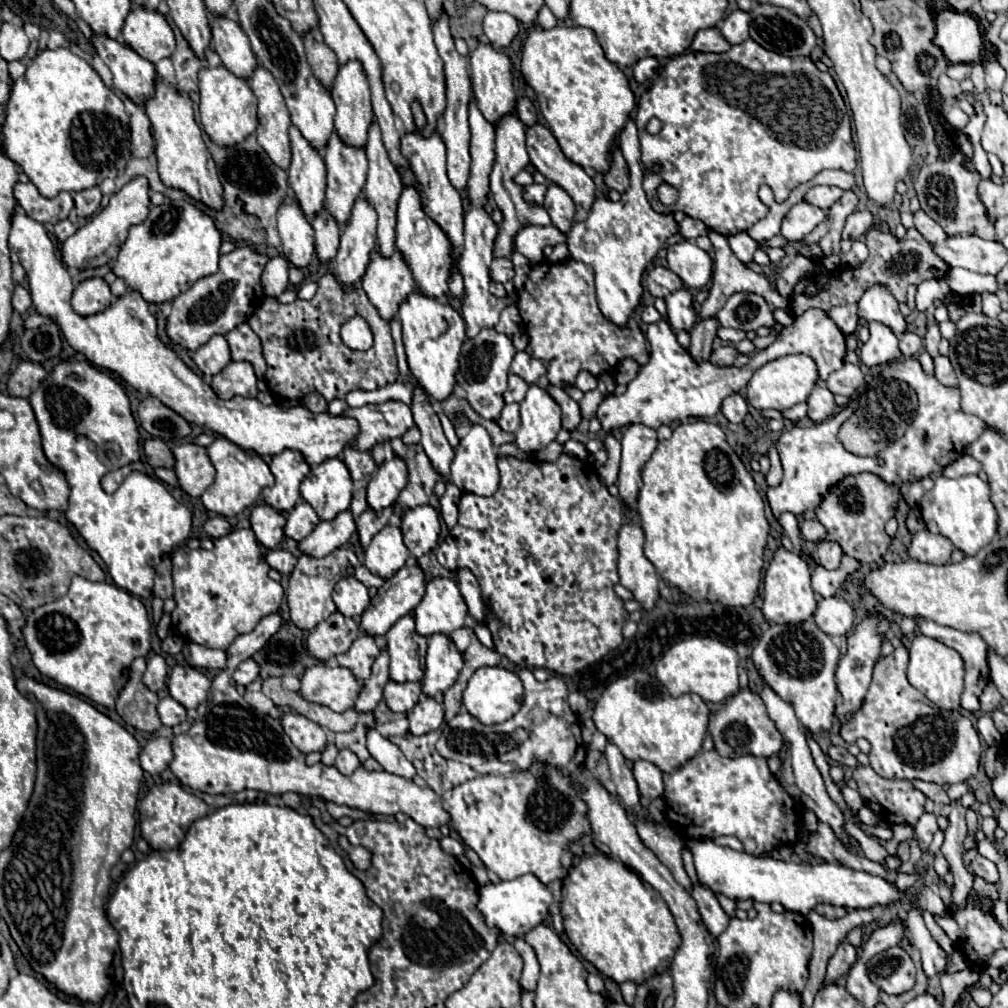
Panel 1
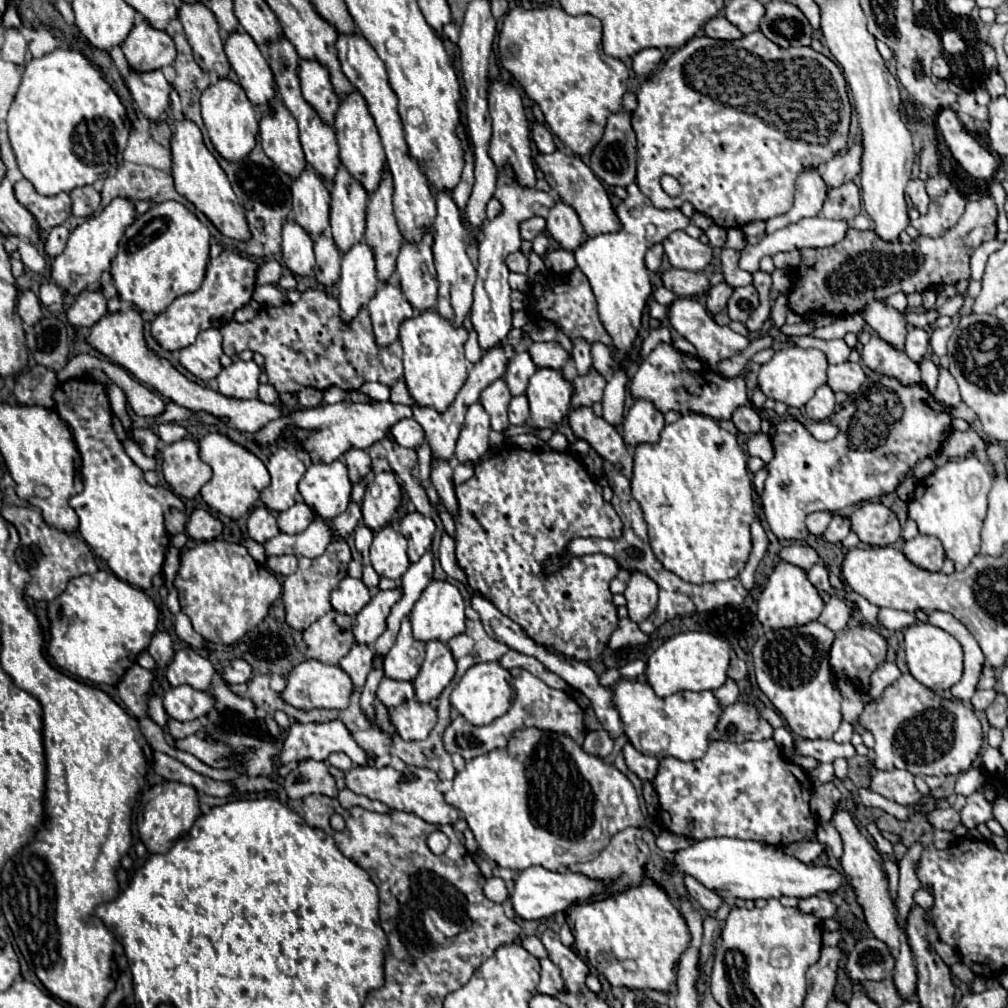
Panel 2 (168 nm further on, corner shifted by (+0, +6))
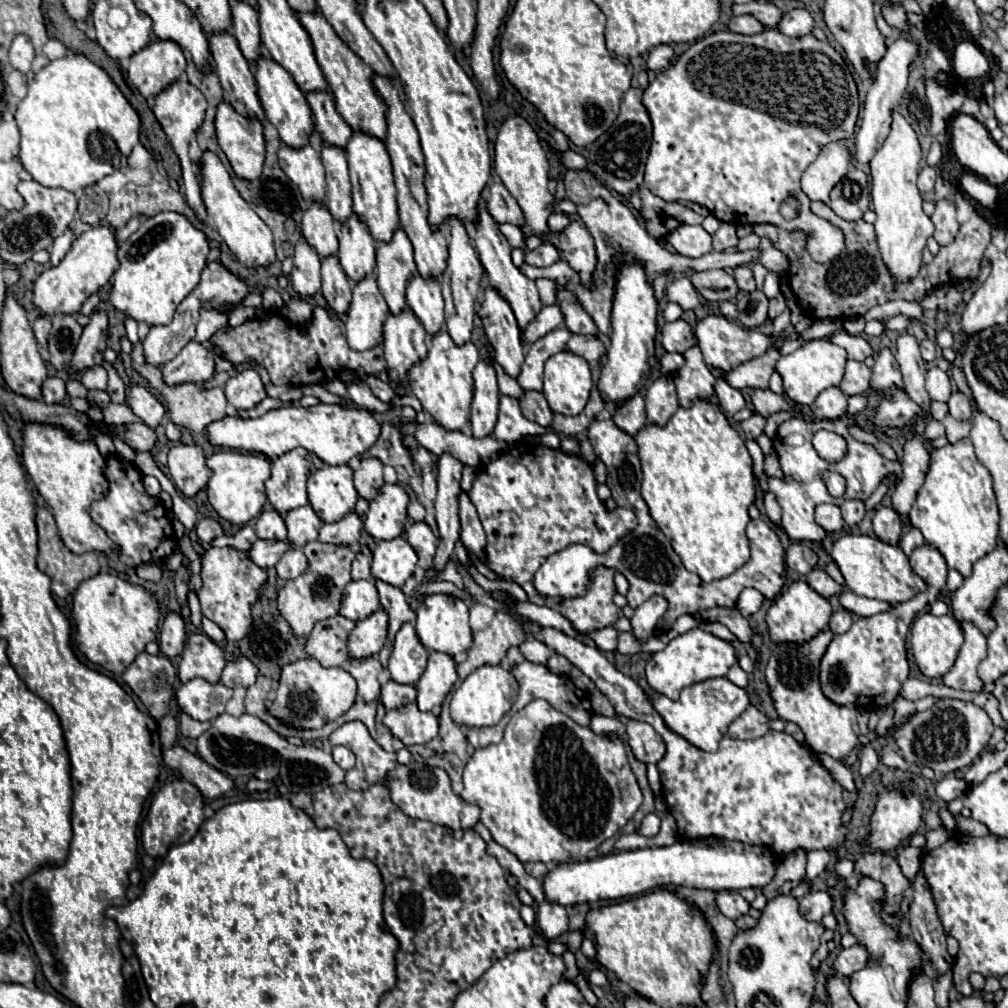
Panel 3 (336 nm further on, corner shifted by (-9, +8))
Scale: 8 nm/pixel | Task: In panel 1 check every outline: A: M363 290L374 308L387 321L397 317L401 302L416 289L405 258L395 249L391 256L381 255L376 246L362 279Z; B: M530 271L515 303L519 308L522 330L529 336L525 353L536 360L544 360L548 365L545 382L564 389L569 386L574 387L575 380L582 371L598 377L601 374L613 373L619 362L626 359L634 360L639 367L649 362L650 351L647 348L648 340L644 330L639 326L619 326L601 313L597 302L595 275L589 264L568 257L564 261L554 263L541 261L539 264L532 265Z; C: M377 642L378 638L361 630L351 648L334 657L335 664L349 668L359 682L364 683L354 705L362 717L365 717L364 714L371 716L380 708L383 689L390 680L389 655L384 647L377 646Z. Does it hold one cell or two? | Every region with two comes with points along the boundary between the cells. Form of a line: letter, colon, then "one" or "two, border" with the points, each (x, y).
A: one
B: one
C: two, border (382, 648), (374, 659), (370, 675), (364, 683)

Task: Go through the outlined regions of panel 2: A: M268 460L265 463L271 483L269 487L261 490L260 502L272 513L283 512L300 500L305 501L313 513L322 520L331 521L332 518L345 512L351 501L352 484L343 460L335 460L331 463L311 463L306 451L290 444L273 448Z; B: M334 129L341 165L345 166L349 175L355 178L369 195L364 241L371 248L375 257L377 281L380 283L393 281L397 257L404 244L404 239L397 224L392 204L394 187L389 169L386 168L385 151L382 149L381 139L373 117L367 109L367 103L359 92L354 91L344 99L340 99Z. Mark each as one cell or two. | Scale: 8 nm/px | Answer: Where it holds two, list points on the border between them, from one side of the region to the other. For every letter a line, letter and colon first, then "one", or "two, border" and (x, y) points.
A: two, border (310, 462), (297, 483), (297, 491), (301, 499)
B: two, border (385, 167), (380, 184), (369, 196)

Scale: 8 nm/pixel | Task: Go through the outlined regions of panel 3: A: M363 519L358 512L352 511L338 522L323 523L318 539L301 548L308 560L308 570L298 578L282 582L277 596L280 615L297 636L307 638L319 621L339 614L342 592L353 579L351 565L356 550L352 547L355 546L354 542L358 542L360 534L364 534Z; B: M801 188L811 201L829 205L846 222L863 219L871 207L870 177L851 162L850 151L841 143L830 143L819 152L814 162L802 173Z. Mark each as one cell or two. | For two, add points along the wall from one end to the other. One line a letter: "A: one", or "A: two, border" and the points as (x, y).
A: two, border (317, 540), (335, 543), (352, 546)
B: two, border (853, 163), (848, 167), (841, 180), (830, 191), (829, 204)

